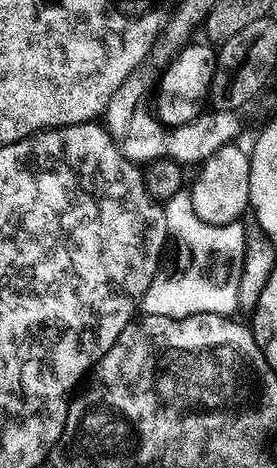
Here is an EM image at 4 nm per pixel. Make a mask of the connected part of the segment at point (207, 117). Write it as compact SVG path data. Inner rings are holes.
M140 73L127 76L119 84L119 92L111 96L103 115L103 125L117 141L117 146L133 162L148 164L156 158L170 158L180 162L182 167L196 167L206 162L219 148L234 145L241 134L241 114L235 110L213 110L198 114L194 122L182 126L163 126L145 108L145 82Z

